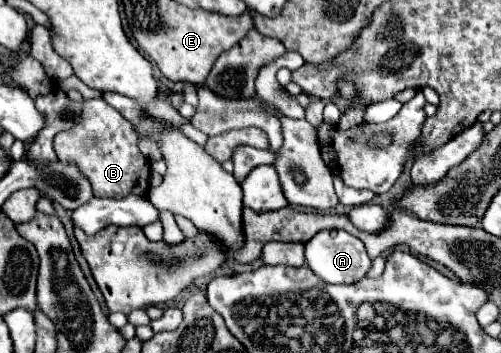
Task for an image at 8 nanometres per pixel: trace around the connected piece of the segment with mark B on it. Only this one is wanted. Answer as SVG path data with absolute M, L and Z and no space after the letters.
M102 98L84 100L80 120L70 130L56 134L56 138L54 138L54 150L56 150L58 158L64 164L78 166L78 170L92 184L92 194L98 196L98 198L116 198L116 200L120 200L120 198L126 198L130 194L134 194L134 196L146 196L148 190L150 190L150 184L148 184L148 180L150 180L148 158L138 148L138 136L134 134L132 124L116 108L108 106Z

